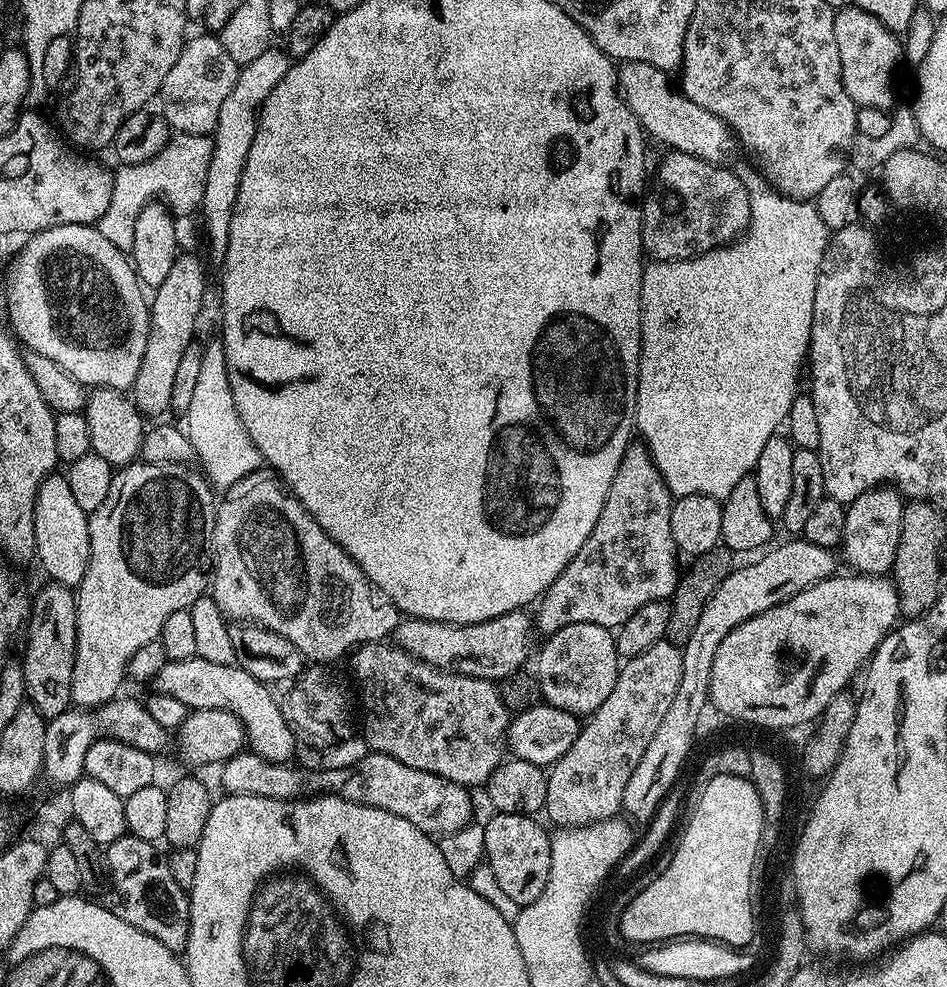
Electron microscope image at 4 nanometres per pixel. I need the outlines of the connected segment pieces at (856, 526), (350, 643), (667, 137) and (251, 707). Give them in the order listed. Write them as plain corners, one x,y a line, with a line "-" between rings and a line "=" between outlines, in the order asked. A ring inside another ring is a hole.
877,486
869,492
854,498
846,508
846,524
842,560
849,564
853,573
862,576
884,576
894,562
894,554
898,550
898,534
902,530
902,514
905,497
891,486
=
261,466
256,471
246,474
246,478
234,482
234,486
226,489
221,496
224,497
219,497
216,506
216,521
212,535
214,571
210,576
210,595
229,621
247,622
255,624
258,628
270,630
274,634
282,634
282,638
291,642
308,662
336,662
332,660
338,659
339,656
347,657
353,649
361,644
384,642
395,633
396,627
399,626
402,619
400,609
393,604
392,599
386,593
368,581
367,574
350,558
350,554
346,554
346,550
341,544
334,542
334,538
330,538
326,534
326,530
322,530
322,526
318,526
314,517
300,505
300,501
282,487
281,481
274,478
271,467
=
630,60
621,63
618,68
618,91
624,104
632,111
634,118
638,118
641,128
651,139
653,136
658,143
665,144
665,149
673,152
685,152
691,156
709,160
711,164
720,164
727,161
724,159
731,154
732,144
734,145
732,129
722,122
722,118
718,118
714,114
710,114
710,110
698,106
698,102
690,102
690,98
686,98
683,91
677,90
675,87
672,89
668,85
668,80
670,80
669,73
650,66
646,62
=
200,656
188,660
169,660
158,670
154,681
155,691
176,696
190,710
217,708
232,712
244,727
246,744
251,751
271,762
288,764
296,752
298,737
288,725
283,707
271,696
269,685
263,680
255,680
246,670
235,664
206,662

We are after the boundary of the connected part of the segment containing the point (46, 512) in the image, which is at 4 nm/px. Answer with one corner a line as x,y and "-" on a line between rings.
53,474
40,483
34,506
34,542
36,543
35,559
40,560
49,581
64,584
75,589
86,574
90,562
90,530
88,529
89,513
78,506
74,493
70,491
67,475

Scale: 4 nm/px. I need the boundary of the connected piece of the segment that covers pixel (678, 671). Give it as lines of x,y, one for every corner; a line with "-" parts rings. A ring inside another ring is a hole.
667,639
650,646
646,654
621,663
610,698
587,717
578,738
574,738
574,746
547,769
543,811
548,812
556,826
581,828
600,820
611,820
621,811
626,782
630,782
634,766
642,762
650,738
654,738
658,726
662,726
662,718
666,718
674,694
678,694
678,682
682,682
682,651

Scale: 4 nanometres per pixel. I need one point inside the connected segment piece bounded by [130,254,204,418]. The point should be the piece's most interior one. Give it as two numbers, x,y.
175,307

